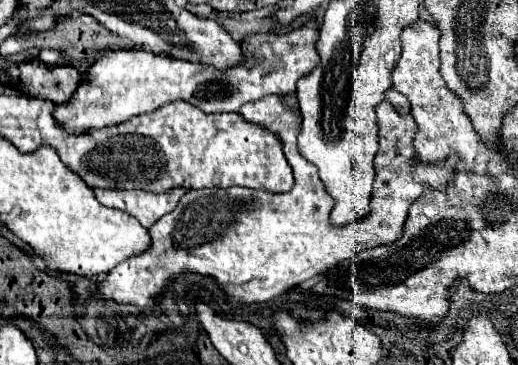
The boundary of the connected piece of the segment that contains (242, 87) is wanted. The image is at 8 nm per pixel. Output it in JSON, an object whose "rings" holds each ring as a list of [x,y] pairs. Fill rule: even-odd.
{"rings":[[[310,19],[300,29],[292,29],[288,33],[268,31],[268,33],[254,33],[250,37],[244,37],[244,41],[240,43],[244,61],[230,69],[214,69],[204,63],[176,59],[176,57],[170,57],[164,53],[156,55],[156,53],[144,51],[144,49],[114,49],[114,51],[108,51],[104,57],[100,57],[88,69],[84,83],[80,83],[80,87],[76,89],[74,97],[68,103],[56,105],[54,119],[58,123],[62,123],[64,127],[68,127],[70,131],[88,131],[88,129],[96,129],[96,127],[104,127],[104,125],[118,125],[134,115],[156,111],[162,105],[178,101],[178,99],[192,103],[194,107],[202,109],[204,113],[224,113],[224,111],[238,111],[244,103],[258,101],[272,93],[288,95],[288,93],[296,91],[296,81],[300,77],[312,73],[312,69],[318,67],[318,63],[320,63],[320,57],[316,51],[318,31],[320,29],[318,29],[316,19]]]}

